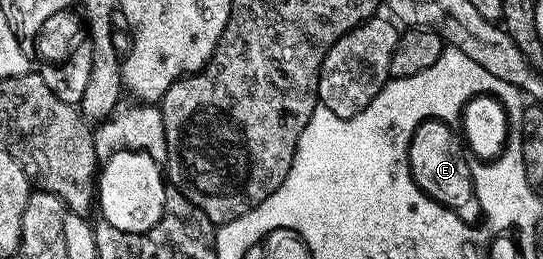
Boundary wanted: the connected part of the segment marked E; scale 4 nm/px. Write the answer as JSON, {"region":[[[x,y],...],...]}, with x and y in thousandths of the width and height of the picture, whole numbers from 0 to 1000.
{"region":[[[786,479],[779,486],[768,514],[768,533],[761,548],[761,680],[768,680],[768,703],[779,710],[779,734],[786,734],[794,757],[805,757],[812,764],[823,795],[853,795],[860,780],[871,780],[871,803],[853,803],[853,826],[856,842],[864,842],[864,865],[875,857],[871,842],[871,819],[875,819],[875,795],[886,788],[886,757],[871,734],[871,595],[853,579],[849,571],[849,533],[853,517],[842,510],[842,494],[823,494],[823,486],[808,486],[808,479]]]}

